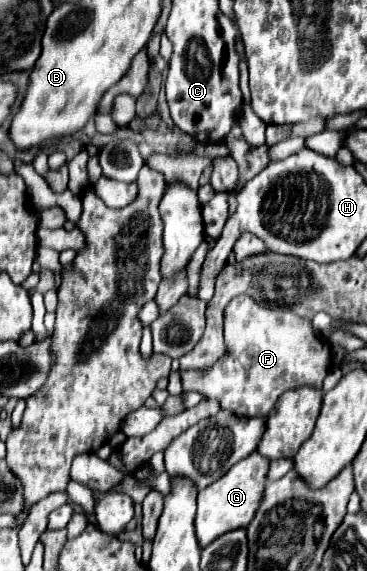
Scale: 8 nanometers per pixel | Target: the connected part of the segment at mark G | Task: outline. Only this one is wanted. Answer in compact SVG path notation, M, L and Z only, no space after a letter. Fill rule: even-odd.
M252 452L250 456L234 464L220 480L216 480L204 490L198 490L198 512L194 528L200 548L206 548L212 540L222 536L224 532L246 528L250 524L262 500L262 492L266 486L266 472L268 472L268 460L262 458L258 452Z

